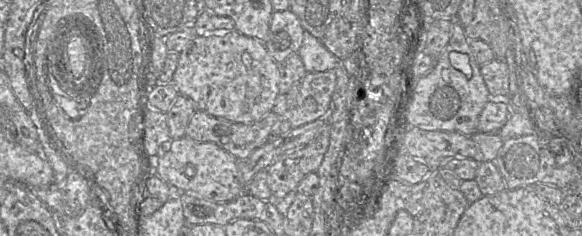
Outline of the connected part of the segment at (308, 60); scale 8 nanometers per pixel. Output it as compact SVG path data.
M306 30L303 33L303 43L298 54L307 73L333 70L339 66L340 59Z

